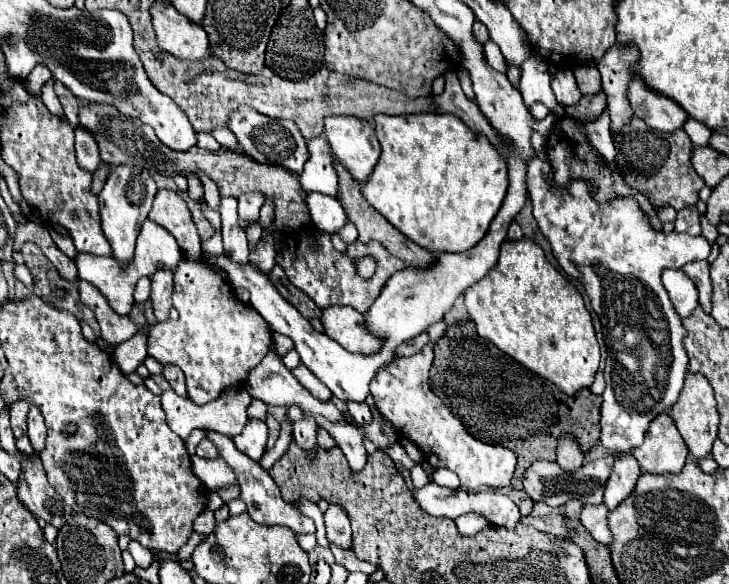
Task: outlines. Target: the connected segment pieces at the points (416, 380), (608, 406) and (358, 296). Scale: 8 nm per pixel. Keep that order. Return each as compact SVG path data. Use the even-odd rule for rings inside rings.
M443 320L430 325L426 330L430 334L430 342L418 354L410 358L396 358L396 362L390 362L388 366L376 372L370 384L374 404L392 422L400 436L412 440L422 450L424 460L432 468L448 468L456 472L462 482L462 488L476 490L488 486L496 490L502 486L510 486L516 466L516 454L512 454L512 450L484 444L472 438L464 430L464 426L450 414L450 410L446 410L442 400L430 390L428 370L434 358L434 344L438 338L444 336L446 328Z
M532 158L532 162L528 164L528 194L532 200L538 228L550 242L560 268L570 278L582 282L590 298L592 310L602 322L608 358L604 368L606 390L602 394L600 406L600 442L610 452L628 452L640 446L652 418L656 418L660 412L666 412L678 400L684 376L688 372L688 356L684 354L682 346L682 318L676 314L674 306L670 306L670 298L660 282L660 274L664 268L682 268L688 262L706 260L710 256L710 244L704 236L692 238L676 230L654 230L650 218L634 198L620 196L612 198L610 202L596 202L592 194L594 190L596 180L572 178L568 186L558 186L552 180L552 166L548 162Z
M312 224L300 228L300 230L292 230L292 232L282 232L282 248L276 252L276 264L282 266L282 270L286 272L288 280L298 286L302 292L306 292L318 308L328 308L328 306L352 306L358 312L366 312L372 302L378 298L382 286L388 282L388 278L404 268L404 262L400 258L394 258L380 242L368 242L362 244L360 240L356 240L354 244L348 246L346 254L334 250L330 236L328 234L320 234ZM360 256L374 256L378 258L378 272L374 274L372 280L362 280L360 276L356 276L354 258Z

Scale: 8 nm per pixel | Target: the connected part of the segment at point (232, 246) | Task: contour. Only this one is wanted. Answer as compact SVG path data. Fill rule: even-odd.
M220 196L220 220L222 220L222 238L224 252L236 262L248 262L248 240L244 230L238 224L238 200L234 196Z

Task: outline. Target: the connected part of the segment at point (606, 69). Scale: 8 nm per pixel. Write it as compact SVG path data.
M614 46L604 54L604 58L598 62L598 70L602 76L602 88L608 96L608 110L610 110L610 130L616 130L616 126L624 126L628 118L632 118L632 108L626 100L626 86L632 80L632 66L636 64L636 50Z

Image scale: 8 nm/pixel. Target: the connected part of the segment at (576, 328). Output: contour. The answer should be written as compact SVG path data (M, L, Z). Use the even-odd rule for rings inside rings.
M528 238L518 242L506 240L500 248L498 264L482 280L472 284L464 292L464 298L468 314L476 324L476 332L484 340L496 344L504 354L520 362L530 372L560 386L564 394L574 396L578 390L588 388L594 382L594 374L600 364L600 346L590 312L584 306L582 294L544 258L544 250L536 242Z

